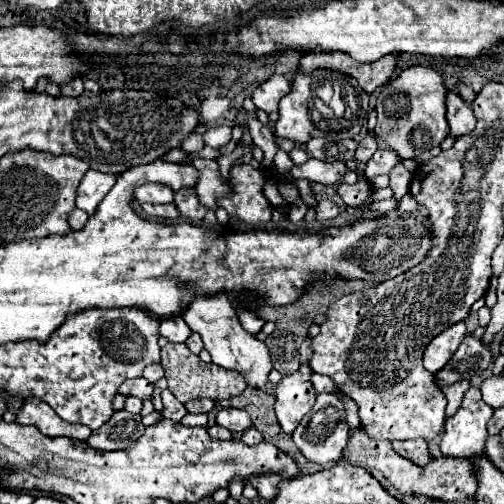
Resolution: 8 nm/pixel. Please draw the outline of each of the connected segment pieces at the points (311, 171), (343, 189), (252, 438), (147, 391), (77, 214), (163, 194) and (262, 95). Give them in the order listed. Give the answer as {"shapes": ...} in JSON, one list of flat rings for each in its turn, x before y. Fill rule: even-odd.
{"shapes":[[[309,158,305,164,291,168,293,178,305,178,309,182,319,182,325,186,331,186,337,180,341,180,345,172,347,172,347,166,341,162,321,162,315,158]],[[361,176,361,180,357,180,355,184,345,184,343,182,337,192,347,206,363,206,371,198,373,190,371,190,371,184,367,182,367,178]],[[247,428,241,436,239,436,245,444,249,444,249,446,255,446,255,444,259,444,259,442,263,442,263,436,261,436,261,432,257,430,257,428]],[[131,378,125,384,121,384,119,394,125,394,125,396,133,396,135,394,135,396,147,400,153,394,153,384,147,382,145,378]],[[79,208,69,214,69,224,71,224,73,230,81,230,87,224,87,220,89,220,89,214,83,212,83,210,79,210]],[[143,184,135,190,135,200,139,204,145,204,145,202,169,204,169,202,173,202,173,190,163,184]],[[271,76,261,86,255,88,255,92,253,92,253,104,259,110,265,110,267,114,277,112,279,100,289,92,289,88,291,88,291,82,285,76]]]}

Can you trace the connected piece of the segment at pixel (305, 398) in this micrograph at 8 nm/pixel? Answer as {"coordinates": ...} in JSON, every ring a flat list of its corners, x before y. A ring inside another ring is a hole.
{"coordinates":[[301,364,297,372,285,376,275,388,275,416,285,434,291,434,315,404,311,374,309,364]]}

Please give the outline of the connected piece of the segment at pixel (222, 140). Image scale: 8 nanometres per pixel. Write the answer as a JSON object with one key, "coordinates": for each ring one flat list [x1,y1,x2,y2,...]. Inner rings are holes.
{"coordinates":[[227,125,212,127,206,130,202,136,206,144,212,146,215,149,220,149,231,140,232,127]]}

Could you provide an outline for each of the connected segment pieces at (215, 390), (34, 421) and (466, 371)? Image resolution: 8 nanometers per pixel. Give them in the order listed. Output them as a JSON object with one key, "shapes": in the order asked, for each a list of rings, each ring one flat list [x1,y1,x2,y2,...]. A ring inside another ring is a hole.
{"shapes":[[[169,342,165,348,161,348,161,366,165,370,169,390,183,404,189,400,197,400,197,398,211,398,215,402,221,402,221,400,229,400,233,396,239,396,247,388,245,376,241,376,241,372,221,368,217,364,205,364,199,360,197,354,189,352,189,348,185,344]],[[37,398,25,400,25,404,17,412,17,422,25,424,25,426,31,424,31,426,39,428,45,436,67,436,67,438,81,440,81,442,85,442,91,436,91,430,87,426,69,424,69,422,61,420,49,404,45,404,43,400,37,400]],[[471,334,465,336,453,358,435,374,435,386,445,388,459,380,471,380,487,370,491,364,491,350]]]}

